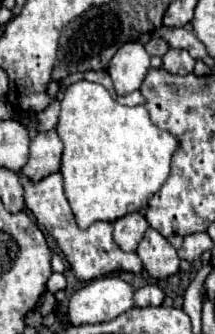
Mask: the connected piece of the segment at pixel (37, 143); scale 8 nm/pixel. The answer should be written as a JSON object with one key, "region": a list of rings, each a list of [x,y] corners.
{"region":[[[55,130],[41,132],[31,142],[31,154],[29,162],[23,166],[23,174],[31,180],[41,180],[47,174],[53,174],[61,168],[61,156],[63,156],[63,142],[57,136]]]}

